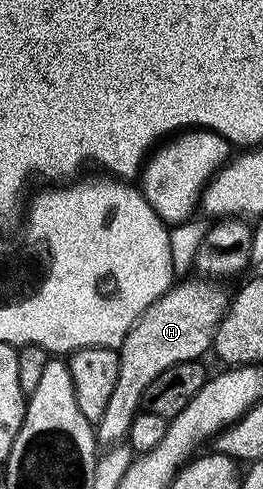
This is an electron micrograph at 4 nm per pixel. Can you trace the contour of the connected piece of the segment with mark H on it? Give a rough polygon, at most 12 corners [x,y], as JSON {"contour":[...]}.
{"contour":[[174,283],[124,337],[98,445],[128,437],[145,389],[212,349],[229,296]]}

